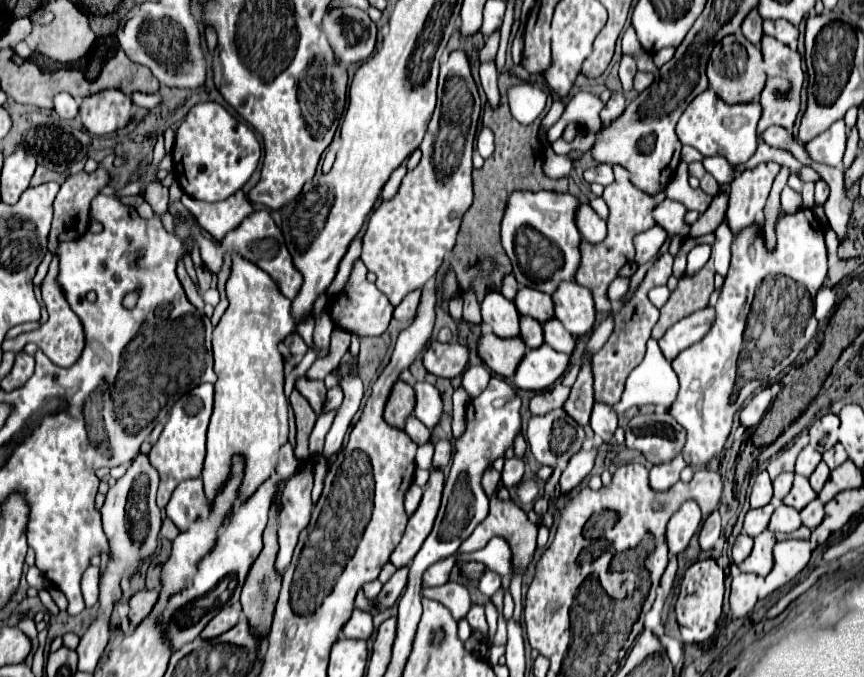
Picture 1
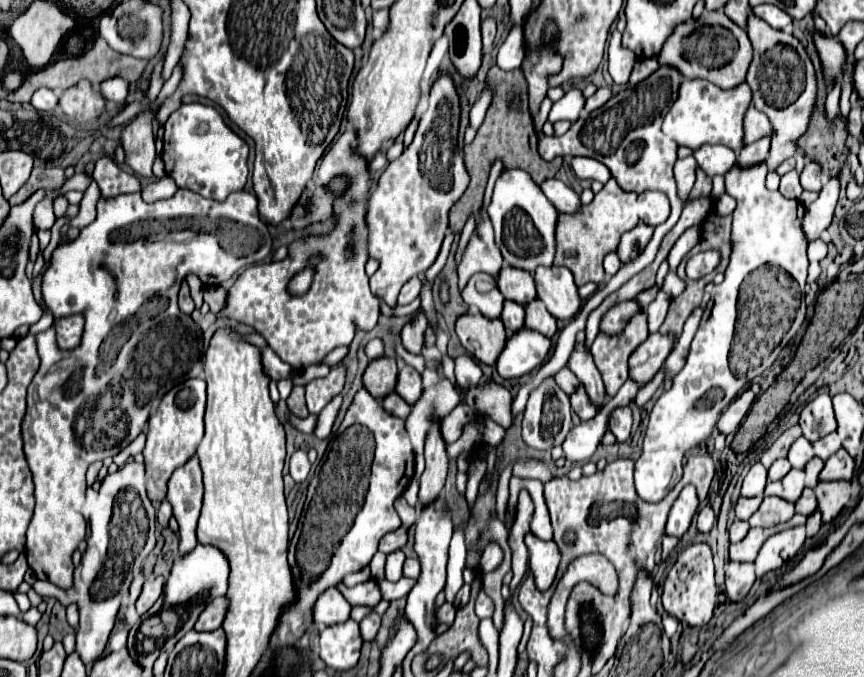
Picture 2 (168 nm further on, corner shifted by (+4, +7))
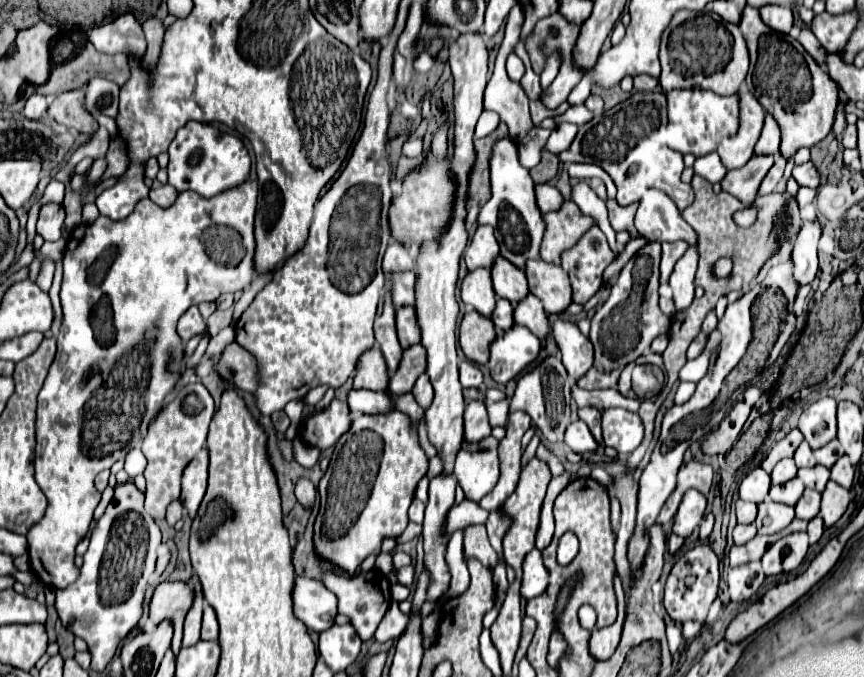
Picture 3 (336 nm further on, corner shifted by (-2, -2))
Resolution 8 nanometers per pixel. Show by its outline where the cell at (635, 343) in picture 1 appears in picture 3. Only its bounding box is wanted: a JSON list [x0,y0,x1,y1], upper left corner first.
[578,369,618,389]

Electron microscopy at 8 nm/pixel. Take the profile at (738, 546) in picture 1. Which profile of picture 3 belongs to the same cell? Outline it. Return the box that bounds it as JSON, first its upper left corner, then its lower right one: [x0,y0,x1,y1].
[734,525,756,545]

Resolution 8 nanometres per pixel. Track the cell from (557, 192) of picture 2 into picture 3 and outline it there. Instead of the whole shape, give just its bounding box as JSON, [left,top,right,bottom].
[536,185,564,213]

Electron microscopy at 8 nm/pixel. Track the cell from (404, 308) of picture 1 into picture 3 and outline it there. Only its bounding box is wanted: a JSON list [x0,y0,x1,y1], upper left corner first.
[390,271,416,309]

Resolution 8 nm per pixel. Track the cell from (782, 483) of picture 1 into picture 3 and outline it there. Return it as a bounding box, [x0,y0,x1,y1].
[772,459,796,485]

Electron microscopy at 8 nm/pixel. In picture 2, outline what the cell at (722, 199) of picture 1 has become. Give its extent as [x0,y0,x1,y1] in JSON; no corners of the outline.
[668,226,700,272]

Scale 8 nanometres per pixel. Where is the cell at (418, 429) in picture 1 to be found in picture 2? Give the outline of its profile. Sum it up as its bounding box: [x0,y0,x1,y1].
[380,392,410,420]

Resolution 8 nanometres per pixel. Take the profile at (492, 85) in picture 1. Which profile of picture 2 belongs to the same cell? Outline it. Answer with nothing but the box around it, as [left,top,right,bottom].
[482,16,496,52]

